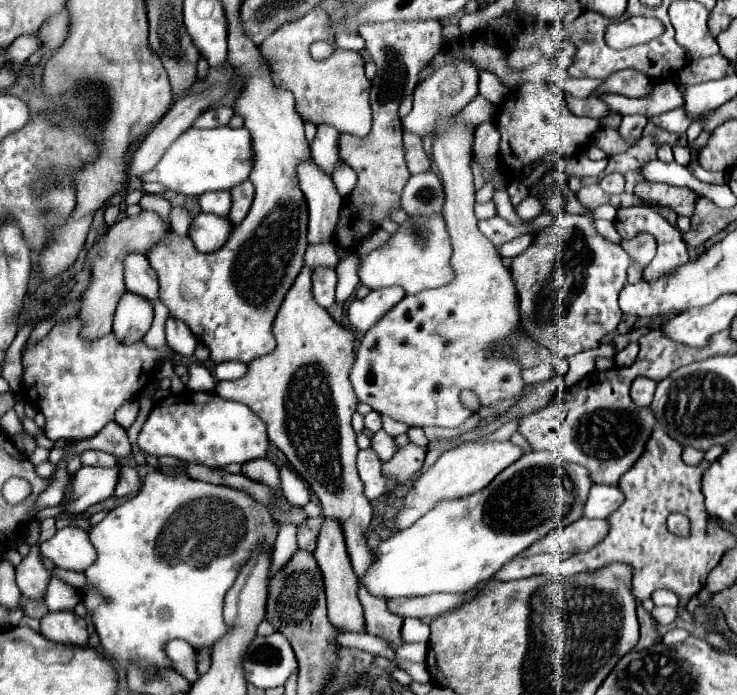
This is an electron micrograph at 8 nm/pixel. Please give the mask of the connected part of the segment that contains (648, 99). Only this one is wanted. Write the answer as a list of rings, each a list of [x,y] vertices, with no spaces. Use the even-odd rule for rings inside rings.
[[[663,82],[657,84],[645,98],[625,98],[625,96],[613,96],[607,94],[603,98],[613,110],[621,114],[661,114],[669,112],[673,108],[679,108],[685,104],[683,90],[675,82]]]

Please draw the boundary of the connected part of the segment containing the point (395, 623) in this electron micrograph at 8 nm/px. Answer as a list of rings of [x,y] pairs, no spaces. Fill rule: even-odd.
[[[359,580],[357,596],[365,610],[367,632],[385,638],[393,650],[397,646],[401,646],[403,644],[403,638],[401,638],[403,620],[401,620],[401,616],[393,616],[393,612],[389,612],[387,600],[381,600],[381,596],[373,596],[371,592],[367,592],[367,588],[361,584],[361,580]]]

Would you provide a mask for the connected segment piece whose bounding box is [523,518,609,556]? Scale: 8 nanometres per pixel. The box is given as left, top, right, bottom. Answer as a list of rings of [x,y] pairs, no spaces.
[[[581,518],[567,528],[555,530],[547,534],[543,540],[535,542],[529,550],[523,552],[523,556],[533,556],[541,552],[585,552],[589,548],[595,548],[609,532],[609,522],[607,520],[589,520]]]

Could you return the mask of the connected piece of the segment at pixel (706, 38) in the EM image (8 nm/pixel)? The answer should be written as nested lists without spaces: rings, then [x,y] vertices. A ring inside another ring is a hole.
[[[675,1],[668,10],[675,40],[687,50],[691,60],[719,52],[717,40],[707,30],[707,10],[695,1]]]

